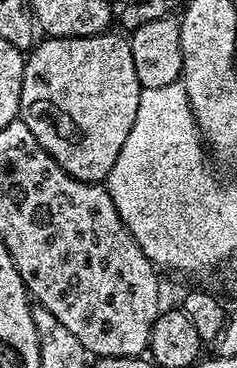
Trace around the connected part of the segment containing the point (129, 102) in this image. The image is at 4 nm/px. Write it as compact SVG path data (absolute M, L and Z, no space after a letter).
M53 36L43 38L30 49L23 66L21 102L18 119L33 130L33 138L73 178L86 184L106 181L129 130L133 130L133 118L137 118L137 102L141 91L137 82L137 70L133 70L131 45L119 36Z

